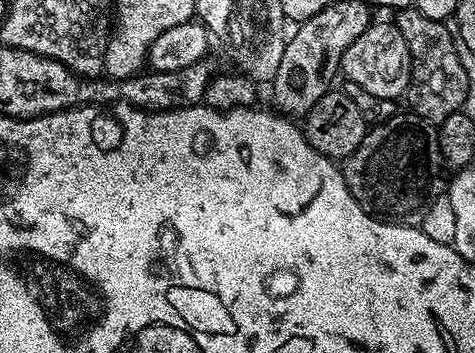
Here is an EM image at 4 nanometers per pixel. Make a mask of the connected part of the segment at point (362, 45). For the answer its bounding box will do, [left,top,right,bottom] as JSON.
[339,22,409,101]

